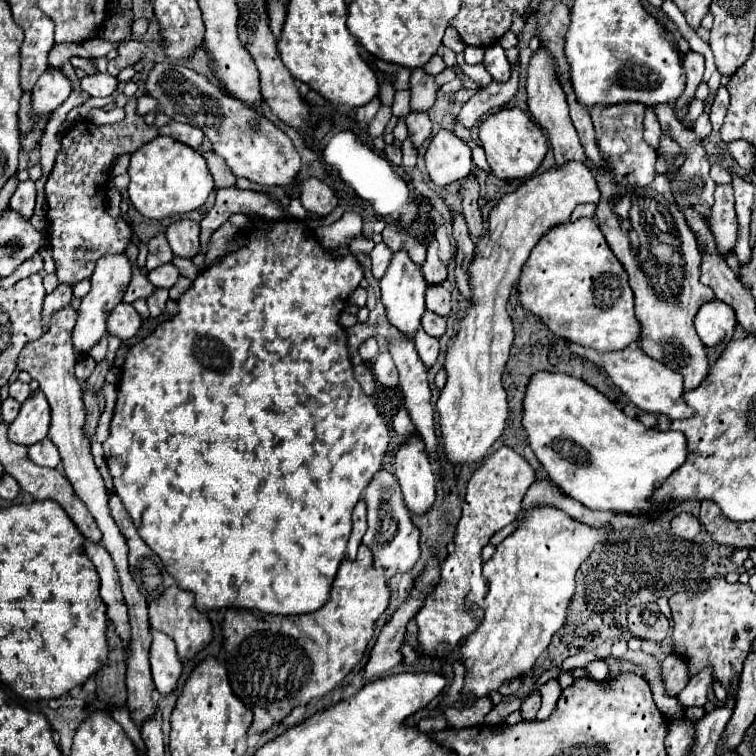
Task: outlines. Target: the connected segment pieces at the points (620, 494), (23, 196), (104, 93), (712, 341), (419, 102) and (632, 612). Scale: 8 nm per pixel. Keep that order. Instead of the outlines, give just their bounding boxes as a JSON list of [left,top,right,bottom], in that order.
[[523,371,687,521],[11,179,35,219],[81,73,119,97],[695,299,735,347],[411,69,437,111],[629,603,669,641]]

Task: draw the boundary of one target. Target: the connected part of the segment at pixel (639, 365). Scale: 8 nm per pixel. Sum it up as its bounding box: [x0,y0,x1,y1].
[569,343,693,419]

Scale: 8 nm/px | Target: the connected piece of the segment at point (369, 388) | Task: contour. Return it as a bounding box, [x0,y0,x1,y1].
[353,363,375,395]

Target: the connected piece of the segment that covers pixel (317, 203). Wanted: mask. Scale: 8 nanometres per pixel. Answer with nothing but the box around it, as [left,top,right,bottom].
[299,179,337,217]

